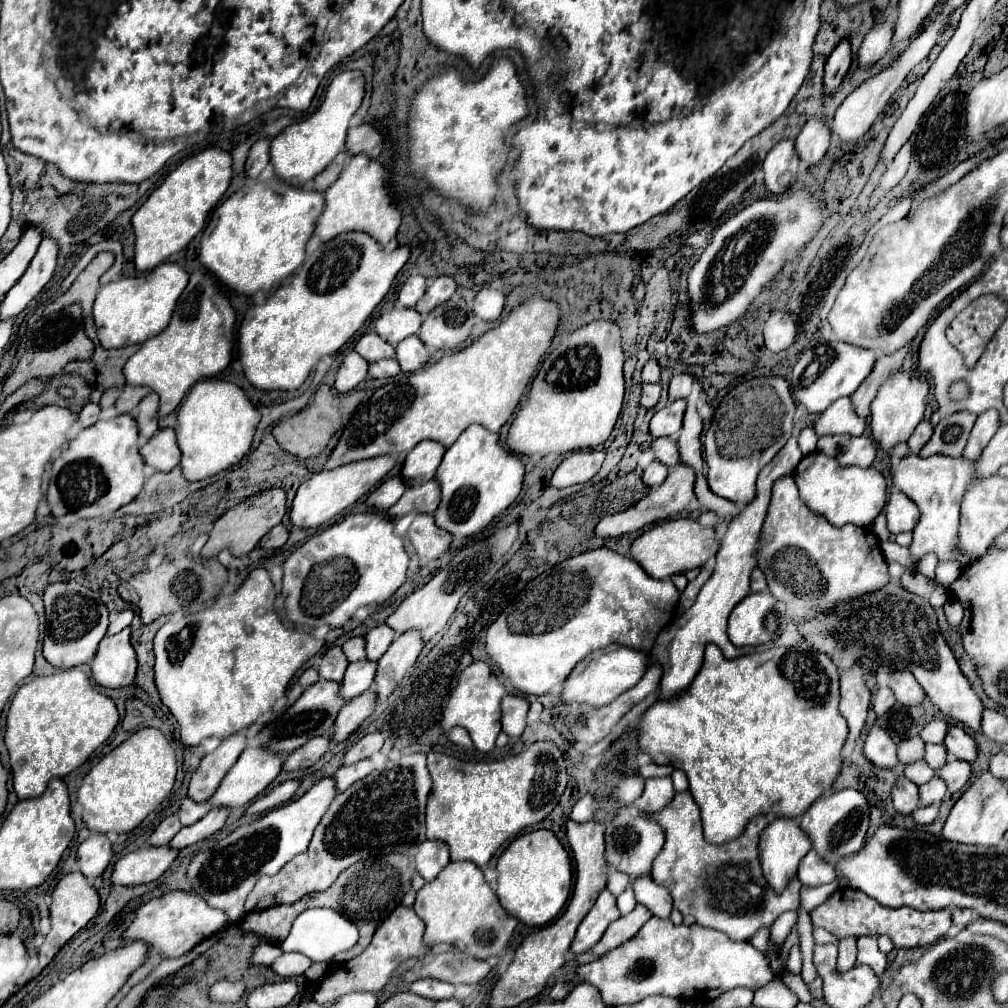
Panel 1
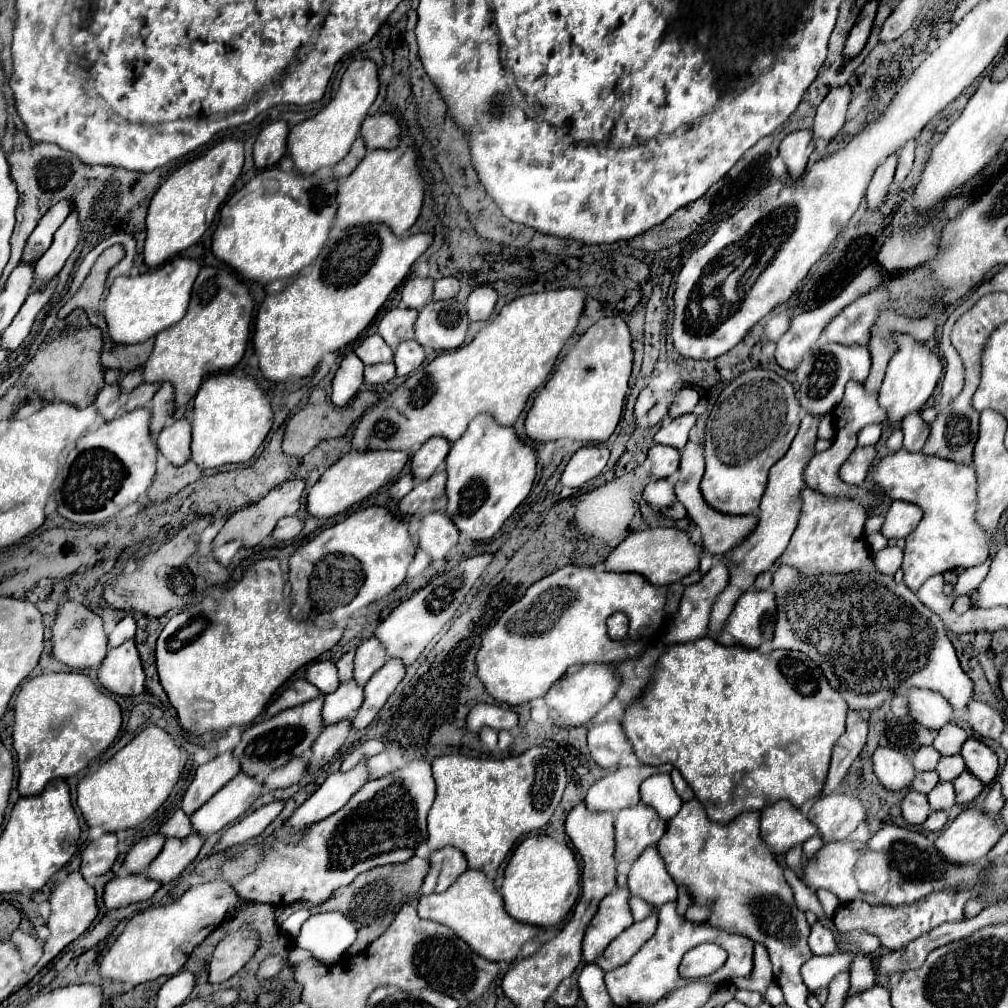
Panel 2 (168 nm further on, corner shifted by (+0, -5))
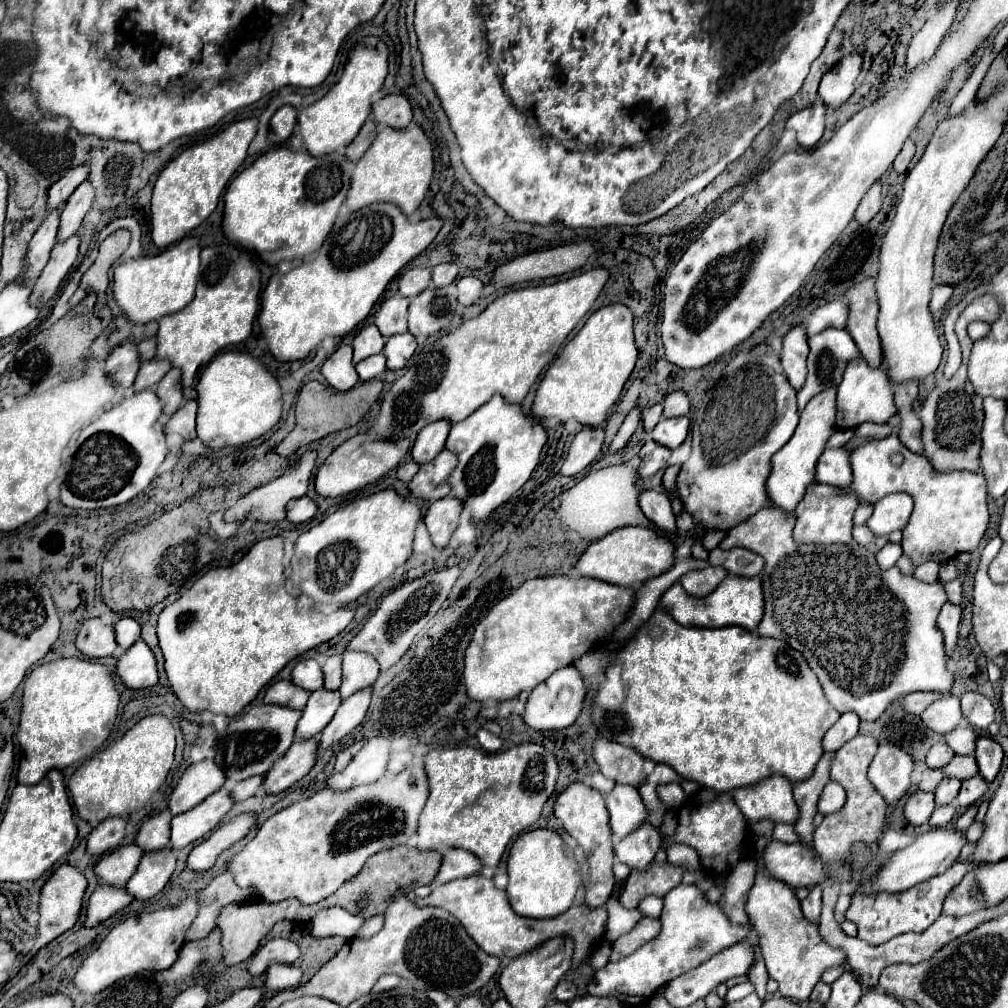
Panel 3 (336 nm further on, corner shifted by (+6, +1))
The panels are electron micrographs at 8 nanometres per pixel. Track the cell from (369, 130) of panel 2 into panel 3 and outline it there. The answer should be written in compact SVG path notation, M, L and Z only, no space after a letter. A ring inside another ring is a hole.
M389 94L389 96L385 96L385 98L381 98L381 100L377 100L373 104L371 118L375 120L375 124L379 128L389 126L389 128L403 130L411 122L413 110L411 110L411 104L409 104L409 100L405 96Z

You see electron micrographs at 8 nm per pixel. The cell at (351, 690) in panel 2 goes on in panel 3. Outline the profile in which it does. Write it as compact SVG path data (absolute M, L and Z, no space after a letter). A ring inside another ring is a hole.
M315 690L309 696L309 702L303 710L303 716L297 724L297 738L313 738L317 734L323 732L323 728L331 722L331 718L335 716L335 710L341 706L343 698L337 690Z

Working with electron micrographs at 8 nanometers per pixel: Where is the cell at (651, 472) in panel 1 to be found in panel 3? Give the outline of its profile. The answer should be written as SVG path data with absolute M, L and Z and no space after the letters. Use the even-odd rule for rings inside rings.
M643 490L639 496L639 506L643 514L657 524L661 530L675 532L675 514L671 508L671 500L665 492L659 490Z

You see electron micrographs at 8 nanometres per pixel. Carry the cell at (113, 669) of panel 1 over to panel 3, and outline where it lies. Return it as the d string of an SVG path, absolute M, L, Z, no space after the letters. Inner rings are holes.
M137 640L115 660L115 674L127 688L147 688L157 684L155 658L143 640Z

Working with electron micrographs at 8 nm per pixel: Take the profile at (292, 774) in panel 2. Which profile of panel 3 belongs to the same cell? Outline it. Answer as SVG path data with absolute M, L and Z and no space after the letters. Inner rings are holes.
M261 774L261 776L253 776L251 780L239 782L239 784L231 790L233 800L235 800L235 802L243 802L243 800L255 796L255 794L259 792L259 788L263 786L263 782L265 782L265 776L263 776L263 774Z

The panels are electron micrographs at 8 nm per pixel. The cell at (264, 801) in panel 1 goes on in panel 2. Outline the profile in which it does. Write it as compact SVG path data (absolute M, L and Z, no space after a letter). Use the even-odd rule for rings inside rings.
M271 802L255 812L251 812L249 816L241 818L239 822L235 822L223 836L221 840L215 844L215 850L213 852L223 852L231 846L237 846L237 844L243 844L251 838L257 838L263 834L263 830L277 818L277 814L281 812L283 808L283 802Z

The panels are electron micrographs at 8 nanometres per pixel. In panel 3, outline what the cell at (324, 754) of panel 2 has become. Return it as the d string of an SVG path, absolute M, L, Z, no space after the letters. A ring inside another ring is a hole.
M315 738L295 740L287 750L287 756L283 756L283 760L277 760L275 768L265 774L267 784L263 784L263 790L269 794L279 794L301 780L313 768L317 760L317 748L319 742Z

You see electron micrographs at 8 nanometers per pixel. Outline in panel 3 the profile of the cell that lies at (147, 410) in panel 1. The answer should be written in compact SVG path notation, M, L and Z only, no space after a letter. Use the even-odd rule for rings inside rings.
M171 368L167 372L167 376L163 376L163 380L157 384L155 394L163 402L163 418L161 420L167 420L179 408L179 404L183 400L183 394L181 394L181 372L177 368Z

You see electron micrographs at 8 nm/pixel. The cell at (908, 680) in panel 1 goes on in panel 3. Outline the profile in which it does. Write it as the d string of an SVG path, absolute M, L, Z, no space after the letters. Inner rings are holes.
M945 694L939 700L935 700L933 704L929 704L919 718L923 720L923 724L939 734L947 734L949 730L953 730L959 720L963 718L963 714L959 716L959 698Z

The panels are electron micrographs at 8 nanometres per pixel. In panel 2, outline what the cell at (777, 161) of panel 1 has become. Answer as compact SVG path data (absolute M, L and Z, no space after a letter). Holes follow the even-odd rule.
M811 128L791 132L783 138L779 154L783 156L791 178L799 178L803 174L813 148L815 148L815 142L813 142L813 130Z

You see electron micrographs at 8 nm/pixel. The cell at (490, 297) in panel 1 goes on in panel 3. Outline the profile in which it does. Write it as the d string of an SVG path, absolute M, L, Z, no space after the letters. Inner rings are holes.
M475 276L461 278L461 280L457 282L457 296L459 296L459 302L461 302L463 306L475 304L475 302L481 298L483 288L485 288L485 284L483 284L479 278L475 278Z

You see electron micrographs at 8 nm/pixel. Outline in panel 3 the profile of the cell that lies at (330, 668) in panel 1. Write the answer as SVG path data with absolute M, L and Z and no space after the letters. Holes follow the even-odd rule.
M299 660L293 668L291 680L299 686L305 688L309 692L315 692L319 688L323 688L323 672L317 660Z

